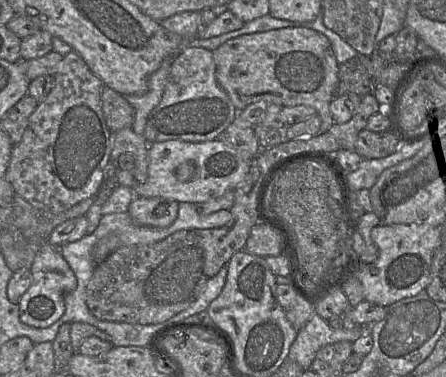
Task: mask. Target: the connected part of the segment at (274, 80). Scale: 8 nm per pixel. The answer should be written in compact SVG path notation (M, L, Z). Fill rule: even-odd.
M285 27L238 36L228 40L212 53L217 82L238 111L257 101L280 106L308 105L315 108L321 119L319 133L328 131L334 124L330 103L337 95L340 64L331 41L324 34L308 27Z

